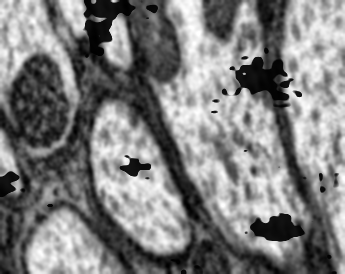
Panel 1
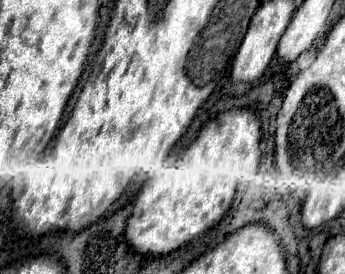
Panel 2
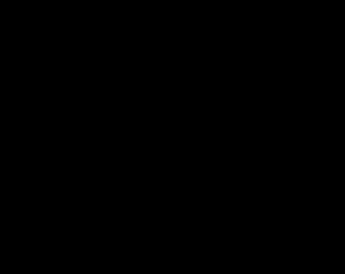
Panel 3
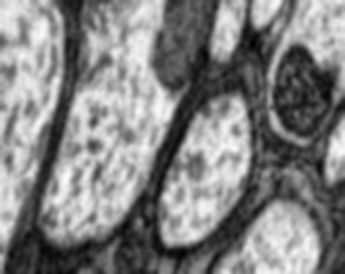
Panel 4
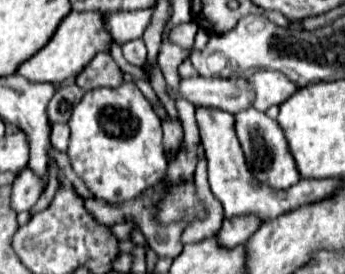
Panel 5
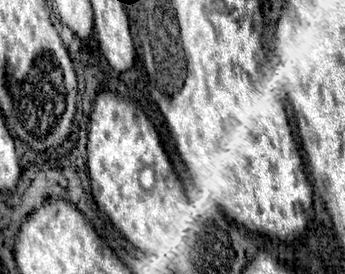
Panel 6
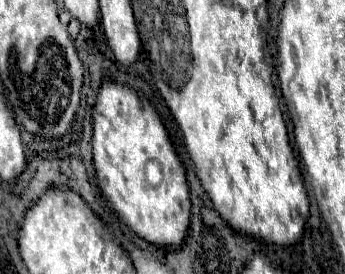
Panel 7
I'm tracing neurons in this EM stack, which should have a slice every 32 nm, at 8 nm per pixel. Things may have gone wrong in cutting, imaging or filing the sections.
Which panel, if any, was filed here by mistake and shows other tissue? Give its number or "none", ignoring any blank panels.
5

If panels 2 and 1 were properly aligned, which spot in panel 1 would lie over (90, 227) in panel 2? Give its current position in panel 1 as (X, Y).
(226, 242)

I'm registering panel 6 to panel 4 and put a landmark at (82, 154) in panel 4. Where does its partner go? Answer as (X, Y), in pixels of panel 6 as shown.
(265, 146)

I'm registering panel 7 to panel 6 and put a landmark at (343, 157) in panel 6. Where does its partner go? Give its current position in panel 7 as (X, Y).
(339, 164)

